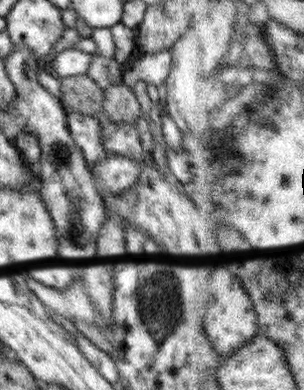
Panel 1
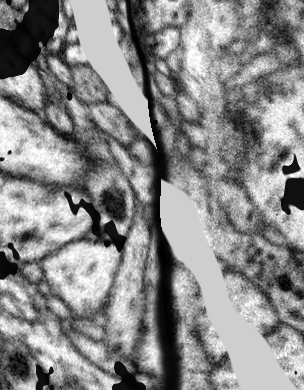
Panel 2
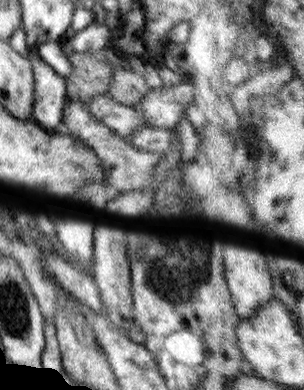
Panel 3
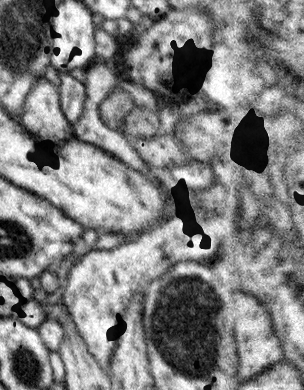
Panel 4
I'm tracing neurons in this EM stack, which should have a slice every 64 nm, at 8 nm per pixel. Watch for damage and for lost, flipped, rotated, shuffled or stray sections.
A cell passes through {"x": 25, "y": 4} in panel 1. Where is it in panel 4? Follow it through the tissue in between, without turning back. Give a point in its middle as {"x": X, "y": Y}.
{"x": 74, "y": 30}

